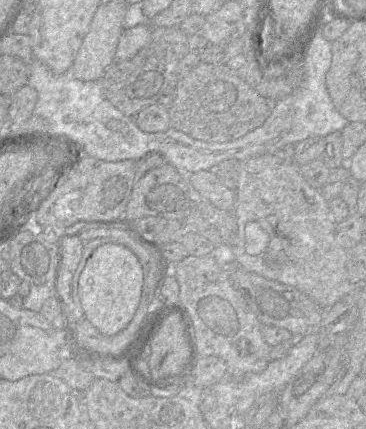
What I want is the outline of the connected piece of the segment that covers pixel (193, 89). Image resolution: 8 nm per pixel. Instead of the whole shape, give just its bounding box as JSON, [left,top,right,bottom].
[168,62,273,141]

